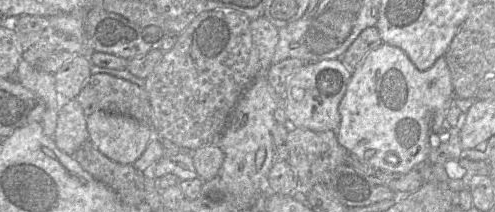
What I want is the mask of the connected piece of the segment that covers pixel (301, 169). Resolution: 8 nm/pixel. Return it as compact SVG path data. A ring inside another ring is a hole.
M294 128L287 136L286 146L289 149L288 162L298 178L298 188L302 193L308 191L316 184L327 184L332 171L340 164L346 163L347 150L342 147L335 131L312 131L309 129Z

